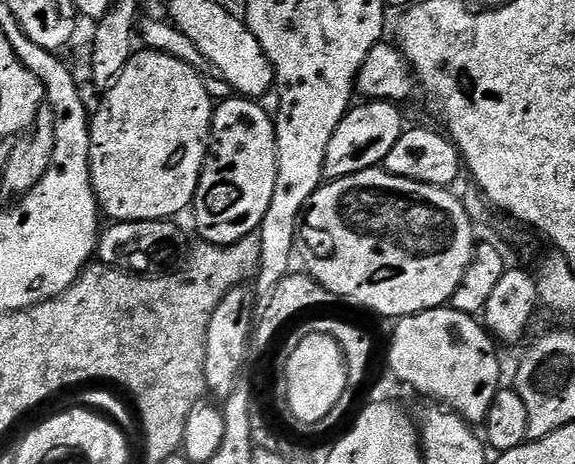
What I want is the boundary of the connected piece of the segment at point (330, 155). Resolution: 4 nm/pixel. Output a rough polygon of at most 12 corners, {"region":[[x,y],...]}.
{"region":[[392,101],[348,109],[323,177],[378,167],[405,123]]}

